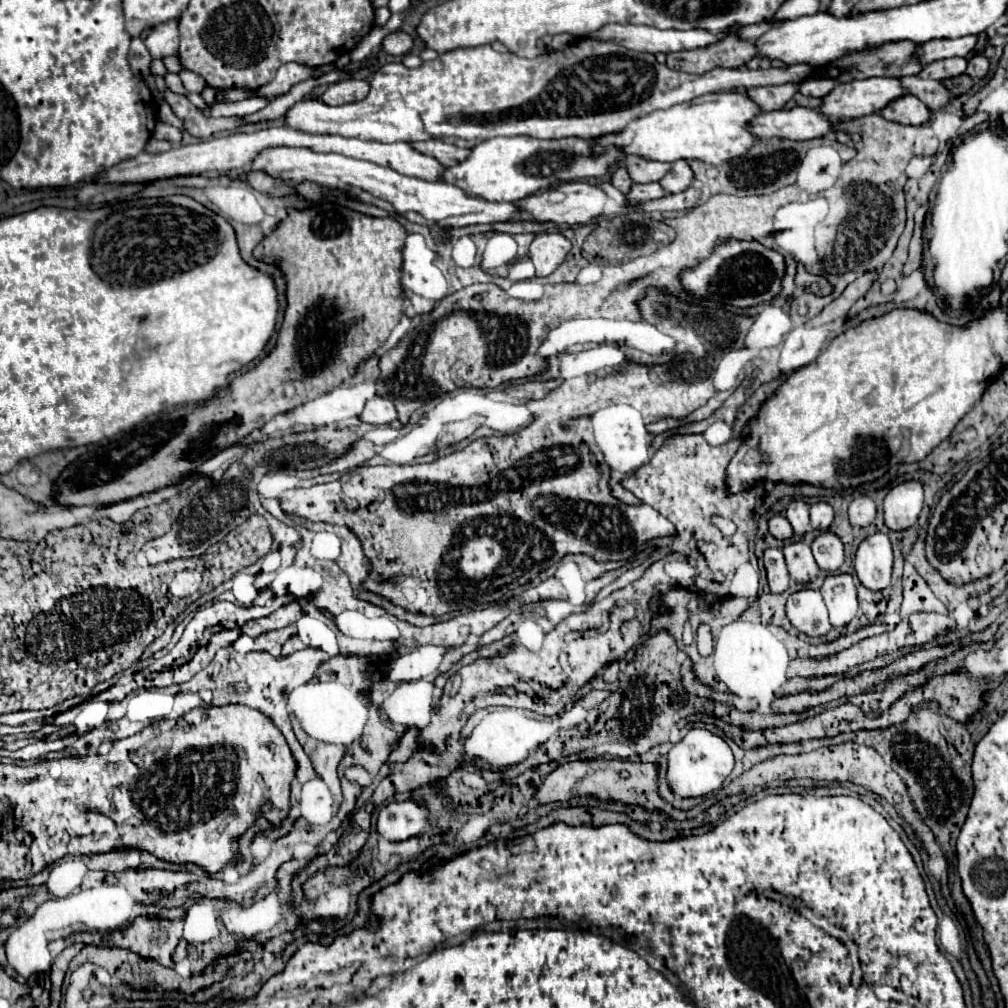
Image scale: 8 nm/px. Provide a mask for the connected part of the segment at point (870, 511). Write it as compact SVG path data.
M858 495L848 509L852 527L868 527L876 517L876 505L868 495Z

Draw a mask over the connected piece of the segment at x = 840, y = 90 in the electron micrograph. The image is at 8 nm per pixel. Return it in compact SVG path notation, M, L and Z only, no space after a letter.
M868 77L852 83L838 83L832 93L824 97L824 115L830 119L854 119L870 113L880 113L888 103L908 95L900 79Z

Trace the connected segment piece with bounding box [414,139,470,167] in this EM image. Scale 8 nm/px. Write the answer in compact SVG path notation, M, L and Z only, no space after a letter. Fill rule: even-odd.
M430 139L430 141L422 141L422 143L414 143L414 147L420 153L424 153L424 155L436 157L440 163L444 163L444 167L454 167L454 165L462 163L470 155L470 149L448 145L448 143L440 141L440 139Z

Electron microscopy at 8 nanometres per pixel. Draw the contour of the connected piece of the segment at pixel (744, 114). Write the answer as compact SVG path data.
M744 91L708 93L670 107L668 111L654 111L644 119L628 123L628 127L618 133L604 135L600 141L624 147L626 155L648 155L648 159L664 159L670 163L678 159L700 159L710 165L722 165L734 157L744 157L756 143L756 135L752 135L748 125L760 113L760 105Z

